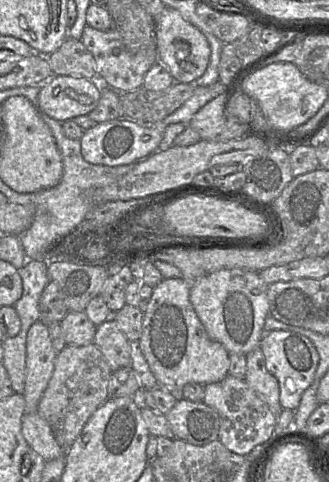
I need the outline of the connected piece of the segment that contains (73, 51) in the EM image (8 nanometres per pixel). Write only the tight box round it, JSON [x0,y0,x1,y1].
[48,37,97,80]

